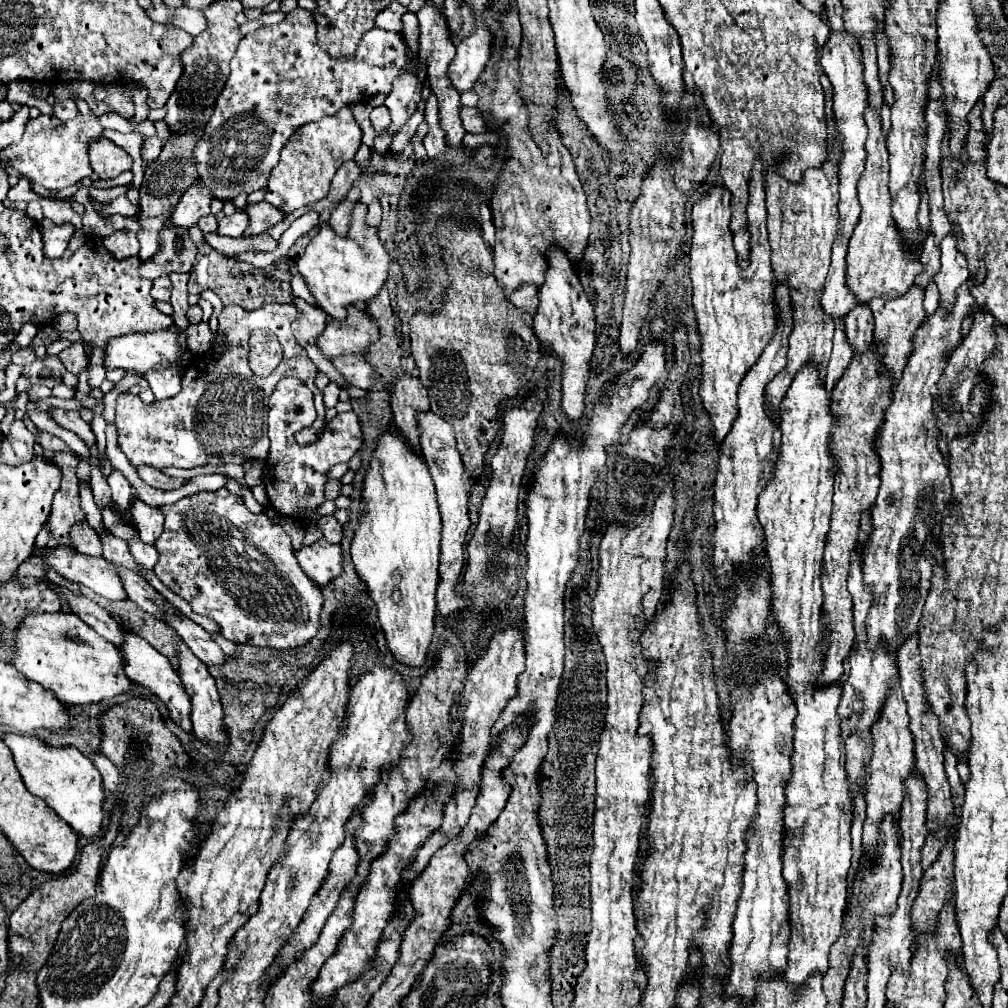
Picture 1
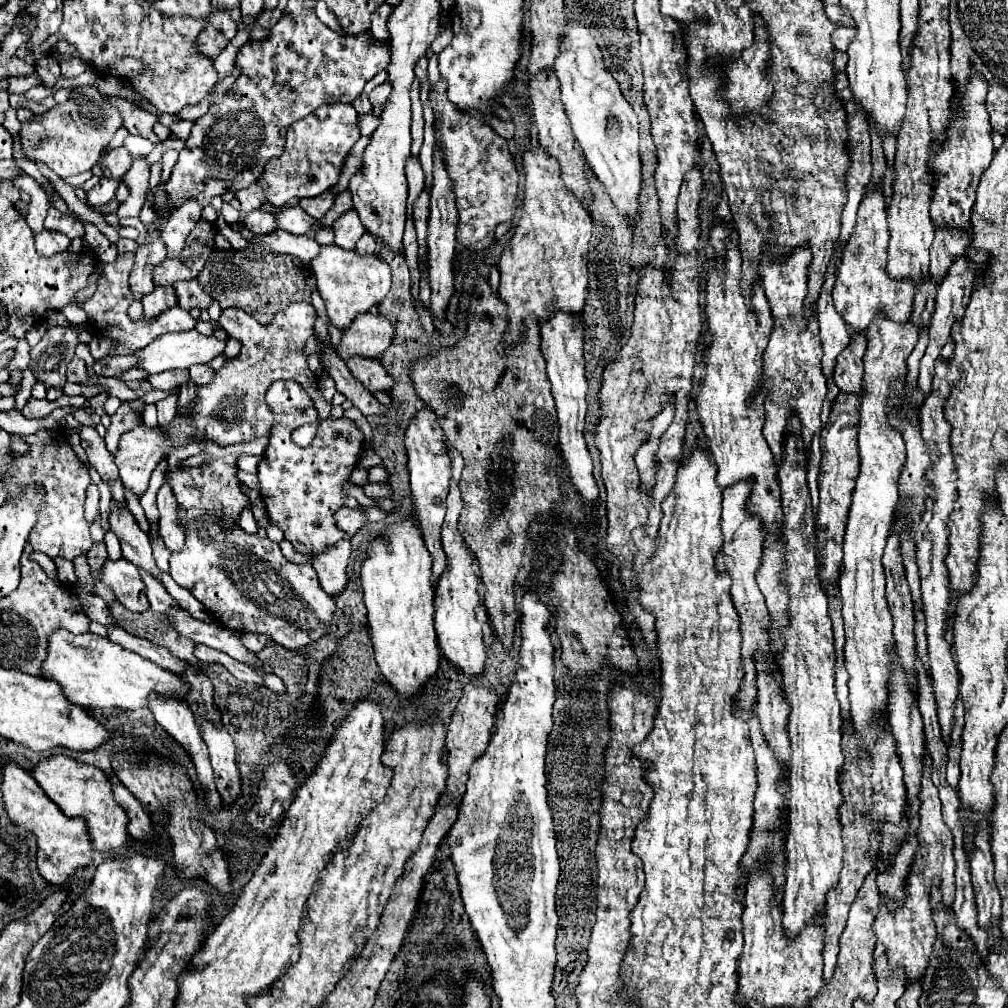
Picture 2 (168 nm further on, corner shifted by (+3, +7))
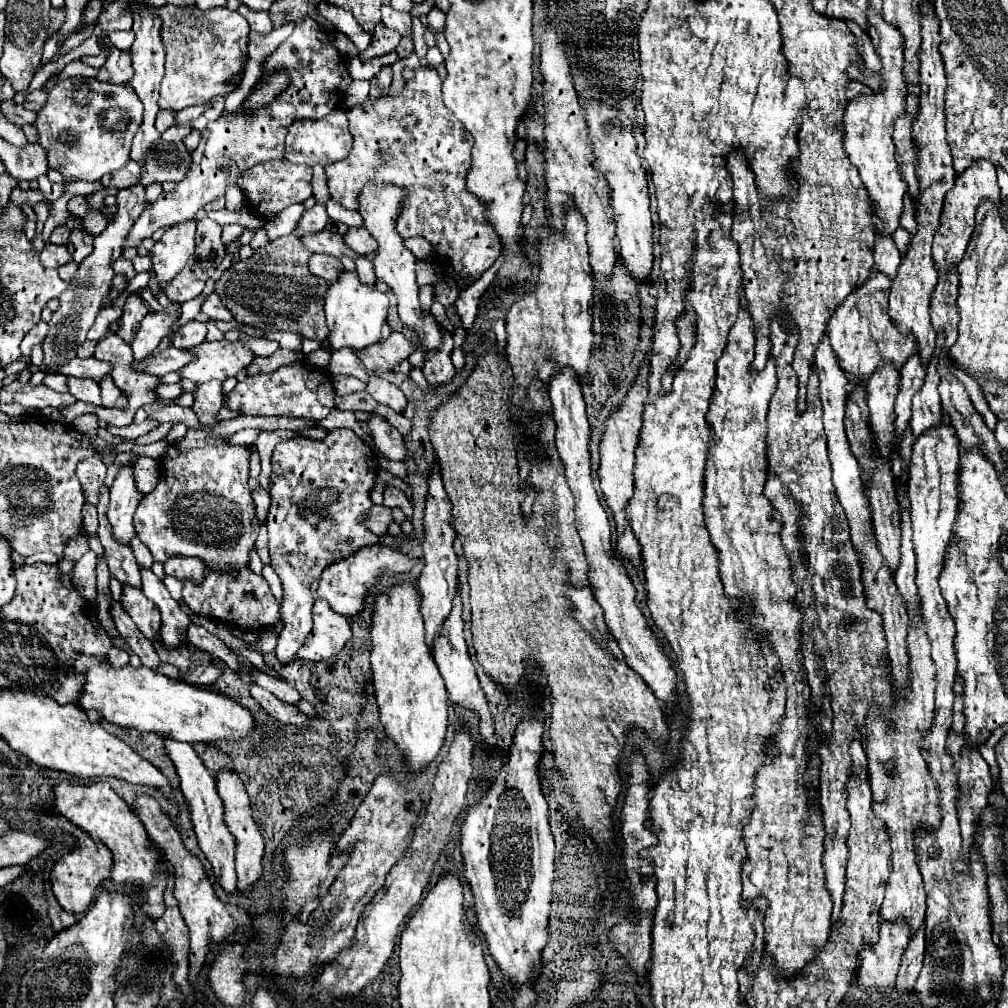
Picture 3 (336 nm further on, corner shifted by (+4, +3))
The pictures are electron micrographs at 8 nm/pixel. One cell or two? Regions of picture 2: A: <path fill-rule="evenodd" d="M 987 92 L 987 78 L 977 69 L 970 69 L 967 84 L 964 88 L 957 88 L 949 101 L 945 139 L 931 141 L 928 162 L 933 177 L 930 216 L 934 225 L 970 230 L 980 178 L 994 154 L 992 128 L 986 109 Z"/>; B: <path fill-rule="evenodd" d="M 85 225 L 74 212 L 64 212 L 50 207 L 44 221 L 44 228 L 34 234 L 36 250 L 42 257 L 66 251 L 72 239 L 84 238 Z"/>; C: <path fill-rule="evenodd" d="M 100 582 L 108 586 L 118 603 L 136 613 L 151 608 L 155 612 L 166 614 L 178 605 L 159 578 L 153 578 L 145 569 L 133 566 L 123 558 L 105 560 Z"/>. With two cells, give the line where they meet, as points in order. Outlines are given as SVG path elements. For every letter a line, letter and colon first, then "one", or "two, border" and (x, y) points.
A: one
B: two, border (44, 228), (59, 230), (71, 239)
C: two, border (138, 568), (145, 588), (150, 607)

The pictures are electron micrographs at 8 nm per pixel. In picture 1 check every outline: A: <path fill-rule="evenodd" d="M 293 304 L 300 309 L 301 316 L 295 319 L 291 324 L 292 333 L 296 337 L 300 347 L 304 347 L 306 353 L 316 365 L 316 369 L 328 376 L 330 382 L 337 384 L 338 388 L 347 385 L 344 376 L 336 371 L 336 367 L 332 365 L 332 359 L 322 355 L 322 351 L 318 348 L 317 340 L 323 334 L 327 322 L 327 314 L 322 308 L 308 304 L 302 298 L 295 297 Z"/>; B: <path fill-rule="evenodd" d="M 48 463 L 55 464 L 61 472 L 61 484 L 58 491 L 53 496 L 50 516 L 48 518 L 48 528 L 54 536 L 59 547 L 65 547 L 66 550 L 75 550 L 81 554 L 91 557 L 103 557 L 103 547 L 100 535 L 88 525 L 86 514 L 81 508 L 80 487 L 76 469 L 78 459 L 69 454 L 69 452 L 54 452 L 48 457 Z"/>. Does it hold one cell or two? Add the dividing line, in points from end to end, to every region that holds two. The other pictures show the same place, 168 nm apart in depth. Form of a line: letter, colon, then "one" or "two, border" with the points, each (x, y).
A: one
B: two, border (86, 523), (80, 522), (70, 531), (71, 544), (74, 549)

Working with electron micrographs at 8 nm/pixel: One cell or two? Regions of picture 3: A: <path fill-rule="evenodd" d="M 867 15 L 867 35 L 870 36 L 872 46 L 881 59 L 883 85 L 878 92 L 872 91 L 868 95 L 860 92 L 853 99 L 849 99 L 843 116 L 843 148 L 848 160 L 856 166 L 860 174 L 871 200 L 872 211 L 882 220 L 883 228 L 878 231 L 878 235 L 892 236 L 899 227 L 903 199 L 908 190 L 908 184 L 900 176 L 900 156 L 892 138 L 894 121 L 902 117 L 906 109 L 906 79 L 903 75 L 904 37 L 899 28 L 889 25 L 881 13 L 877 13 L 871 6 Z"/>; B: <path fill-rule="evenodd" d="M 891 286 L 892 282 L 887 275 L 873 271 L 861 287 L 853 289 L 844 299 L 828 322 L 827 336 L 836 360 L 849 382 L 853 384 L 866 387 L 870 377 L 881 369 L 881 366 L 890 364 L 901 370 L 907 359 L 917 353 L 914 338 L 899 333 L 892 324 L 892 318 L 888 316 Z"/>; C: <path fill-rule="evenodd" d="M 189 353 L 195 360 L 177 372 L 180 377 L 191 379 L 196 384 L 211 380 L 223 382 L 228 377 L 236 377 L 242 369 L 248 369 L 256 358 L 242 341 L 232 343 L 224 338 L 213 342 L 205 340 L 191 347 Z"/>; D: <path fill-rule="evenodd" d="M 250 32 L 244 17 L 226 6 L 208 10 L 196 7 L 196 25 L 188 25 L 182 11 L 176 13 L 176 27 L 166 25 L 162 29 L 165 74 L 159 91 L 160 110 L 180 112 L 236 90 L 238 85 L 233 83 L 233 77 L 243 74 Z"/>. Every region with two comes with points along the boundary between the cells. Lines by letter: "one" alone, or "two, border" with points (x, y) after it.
A: one
B: one
C: one
D: one

